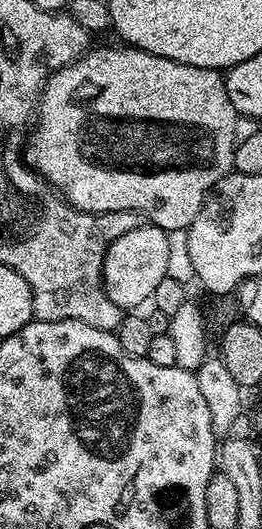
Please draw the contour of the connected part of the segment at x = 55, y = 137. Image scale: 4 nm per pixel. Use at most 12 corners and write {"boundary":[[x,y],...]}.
{"boundary":[[90,48],[23,160],[88,213],[186,229],[234,172],[218,70]]}

